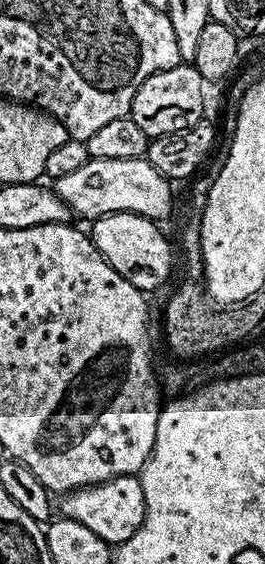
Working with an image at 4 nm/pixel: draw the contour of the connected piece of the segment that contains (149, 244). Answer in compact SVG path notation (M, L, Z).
M113 213L103 215L94 220L89 234L95 247L105 257L129 285L133 285L138 291L152 293L171 275L171 243L163 236L163 231L154 219L146 219L140 215L125 213Z

